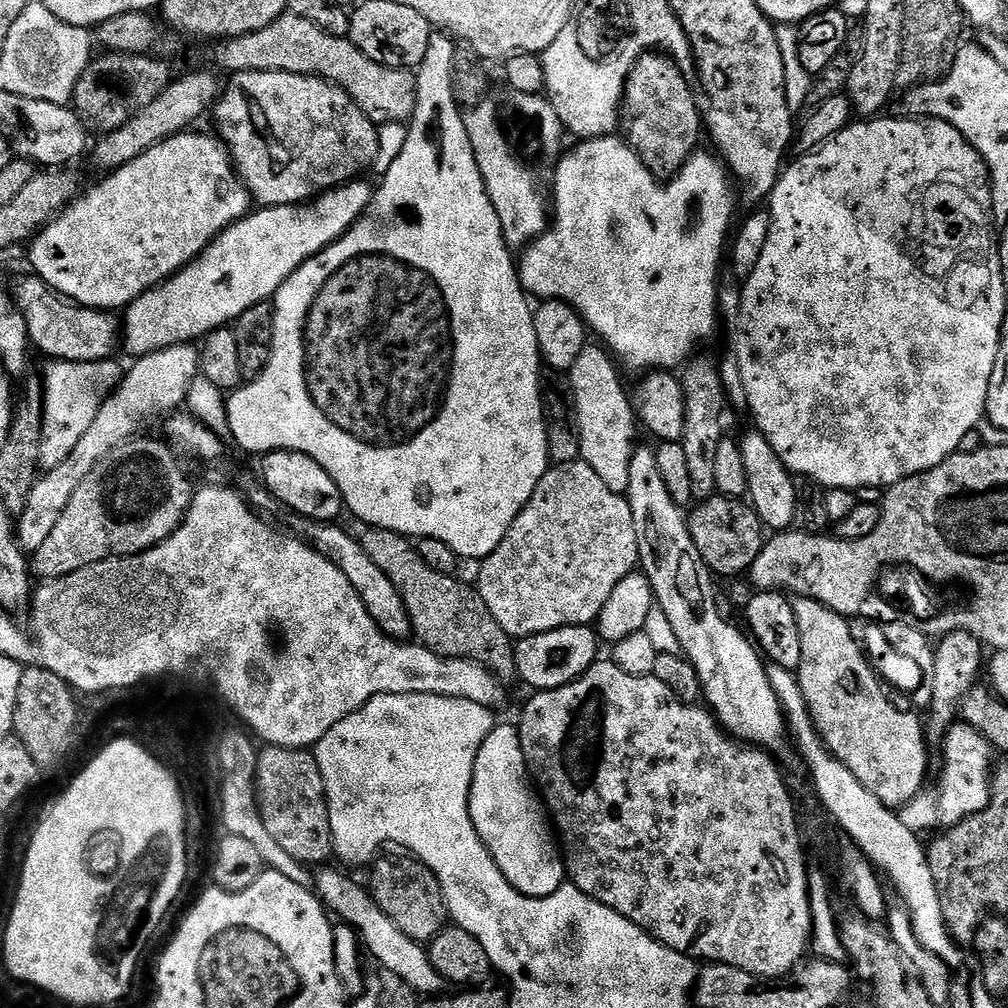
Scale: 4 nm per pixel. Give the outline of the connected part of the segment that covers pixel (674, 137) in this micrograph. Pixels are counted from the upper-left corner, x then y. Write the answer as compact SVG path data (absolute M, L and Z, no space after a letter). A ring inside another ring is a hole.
M653 50L633 63L624 83L624 102L618 117L622 132L624 128L623 139L658 178L675 176L689 156L697 151L700 132L702 136L702 108L700 112L688 79L671 56Z

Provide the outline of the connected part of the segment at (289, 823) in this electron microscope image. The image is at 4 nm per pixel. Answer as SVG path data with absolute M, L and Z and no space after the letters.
M261 747L256 758L256 800L260 803L266 830L270 830L274 842L278 842L278 846L282 846L282 850L286 850L290 858L305 866L324 866L331 861L328 859L333 859L328 799L324 793L322 770L311 751L302 748Z

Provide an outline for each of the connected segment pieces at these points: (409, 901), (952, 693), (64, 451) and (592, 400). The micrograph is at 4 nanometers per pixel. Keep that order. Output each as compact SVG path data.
M411 854L400 855L404 856L381 855L371 865L372 884L370 883L370 891L372 900L382 910L382 914L386 914L386 918L390 918L390 922L394 922L394 926L398 926L398 930L402 930L402 934L421 942L431 942L450 920L448 903L444 900L444 891L438 882L438 878L422 861Z
M952 632L948 636L939 637L935 645L936 658L934 660L934 674L930 678L932 684L932 709L926 716L926 736L929 741L943 741L953 724L957 723L960 716L960 705L970 694L970 690L977 687L980 676L980 667L985 667L985 645L979 637L970 632Z
M115 359L96 362L66 362L53 360L45 363L42 371L44 385L44 417L42 418L42 442L38 446L38 465L47 470L62 466L70 458L70 450L78 446L82 434L94 423L98 410L122 379L122 368Z
M589 343L582 354L578 354L578 362L574 362L570 373L576 403L576 428L580 432L580 459L610 486L610 490L624 494L630 486L630 462L638 447L638 421L633 401L629 393L628 396L624 393L624 384L616 373L617 361L595 343Z

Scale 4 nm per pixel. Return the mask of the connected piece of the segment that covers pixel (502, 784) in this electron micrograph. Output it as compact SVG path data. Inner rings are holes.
M497 723L491 734L486 738L486 742L482 742L482 750L478 750L476 761L474 762L474 770L472 771L472 788L468 792L468 809L470 810L470 818L474 822L474 830L478 830L480 840L490 850L490 854L494 858L498 870L502 870L502 874L515 886L515 888L517 888L519 892L521 892L522 895L549 896L558 891L558 889L566 883L566 869L564 866L562 848L558 843L558 836L554 831L554 825L550 819L549 813L546 811L545 805L542 803L541 797L538 795L537 789L534 787L533 781L529 777L528 767L526 766L524 755L522 754L520 730L515 723Z

